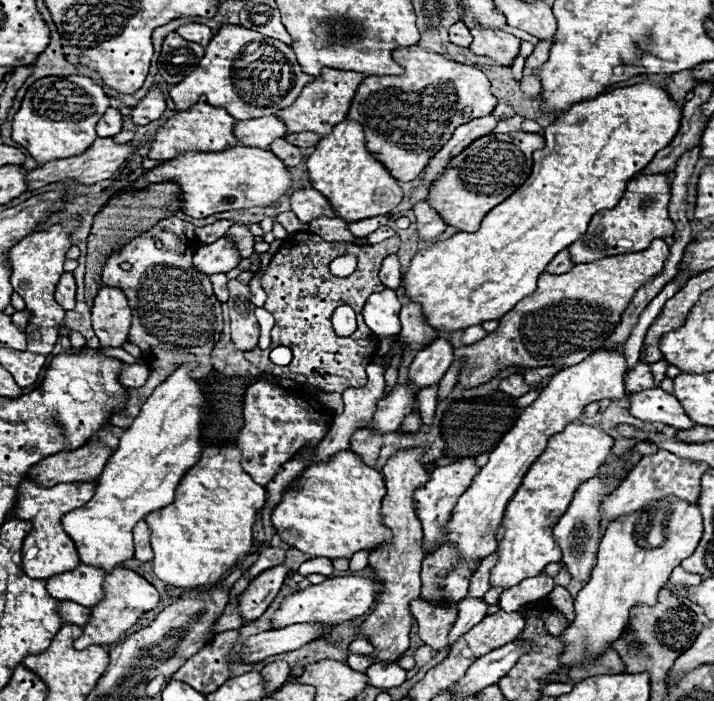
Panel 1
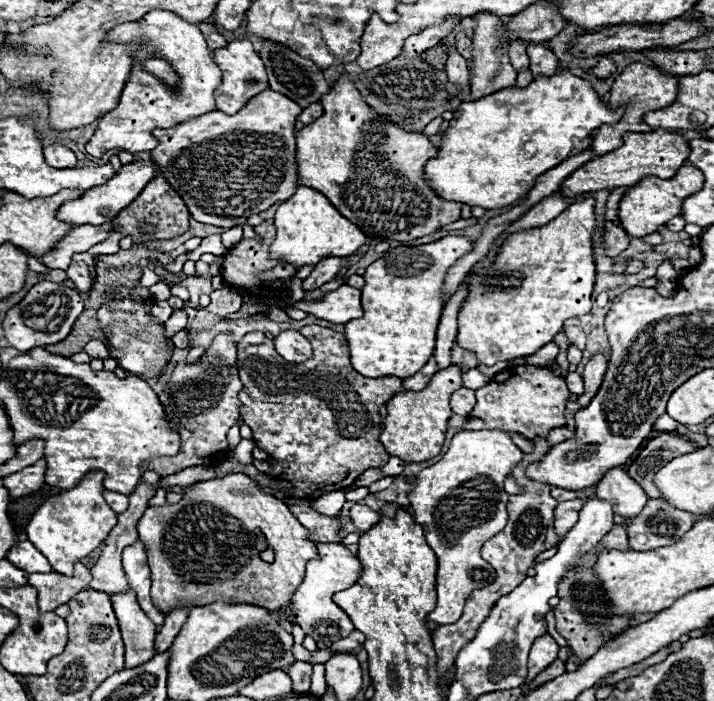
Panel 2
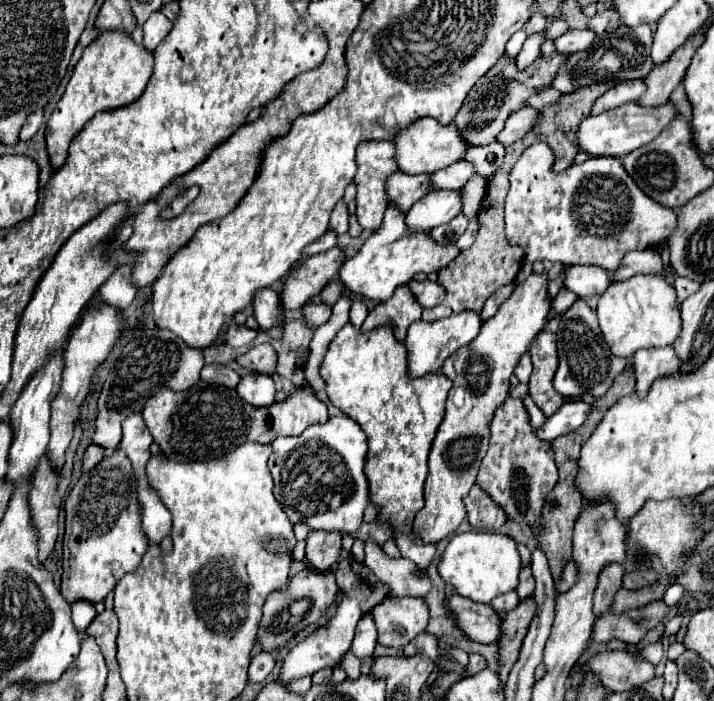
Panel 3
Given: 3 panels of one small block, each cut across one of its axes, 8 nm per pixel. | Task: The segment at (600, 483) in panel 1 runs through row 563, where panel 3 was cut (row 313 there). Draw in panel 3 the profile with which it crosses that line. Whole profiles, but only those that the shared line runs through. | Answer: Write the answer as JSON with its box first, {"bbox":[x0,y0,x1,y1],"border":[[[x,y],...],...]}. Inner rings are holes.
{"bbox":[554,300,628,398],"border":[[[576,300],[562,316],[560,316],[560,330],[562,330],[562,340],[558,342],[558,370],[554,376],[554,390],[564,396],[592,396],[592,398],[602,398],[608,388],[612,386],[614,378],[624,372],[628,366],[628,360],[616,358],[600,328],[598,328],[598,318],[596,312],[590,310],[590,306],[584,300]]]}

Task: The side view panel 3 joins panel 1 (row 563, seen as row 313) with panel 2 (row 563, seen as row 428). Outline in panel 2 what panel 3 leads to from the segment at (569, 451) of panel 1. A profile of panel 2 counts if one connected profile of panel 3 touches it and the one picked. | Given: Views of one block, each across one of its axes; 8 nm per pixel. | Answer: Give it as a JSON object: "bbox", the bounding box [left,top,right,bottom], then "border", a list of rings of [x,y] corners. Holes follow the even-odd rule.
{"bbox":[408,430,522,624],"border":[[[504,430],[458,432],[440,462],[424,468],[414,490],[408,494],[414,520],[422,524],[428,546],[438,556],[436,592],[438,602],[428,620],[436,624],[454,624],[462,616],[468,592],[492,584],[496,572],[480,558],[480,548],[508,522],[504,478],[522,460],[522,452]]]}

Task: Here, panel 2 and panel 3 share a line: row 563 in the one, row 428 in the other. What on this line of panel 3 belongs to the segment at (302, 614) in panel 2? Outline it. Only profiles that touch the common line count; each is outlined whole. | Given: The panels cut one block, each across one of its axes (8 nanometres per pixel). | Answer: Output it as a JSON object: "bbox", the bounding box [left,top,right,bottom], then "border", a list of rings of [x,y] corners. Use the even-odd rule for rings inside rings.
{"bbox":[268,416,370,534],"border":[[[330,416],[326,424],[310,426],[300,436],[280,436],[272,442],[272,454],[268,458],[268,468],[274,478],[274,494],[288,518],[294,524],[304,522],[312,530],[326,530],[326,532],[342,532],[354,534],[362,526],[364,510],[370,504],[368,494],[368,478],[364,474],[368,456],[366,434],[360,430],[356,422],[348,416]]]}

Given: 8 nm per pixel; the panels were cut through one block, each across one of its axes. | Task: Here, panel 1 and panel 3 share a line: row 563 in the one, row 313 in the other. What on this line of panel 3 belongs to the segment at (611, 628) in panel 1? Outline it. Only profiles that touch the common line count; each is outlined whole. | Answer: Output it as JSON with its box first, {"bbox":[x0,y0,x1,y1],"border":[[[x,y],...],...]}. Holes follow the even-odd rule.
{"bbox":[598,274,682,358],"border":[[[638,274],[632,280],[612,282],[608,290],[600,296],[598,308],[600,330],[612,350],[612,354],[620,358],[632,358],[632,354],[640,348],[666,348],[672,346],[682,332],[682,316],[680,304],[676,296],[676,288],[670,280],[654,274]]]}

